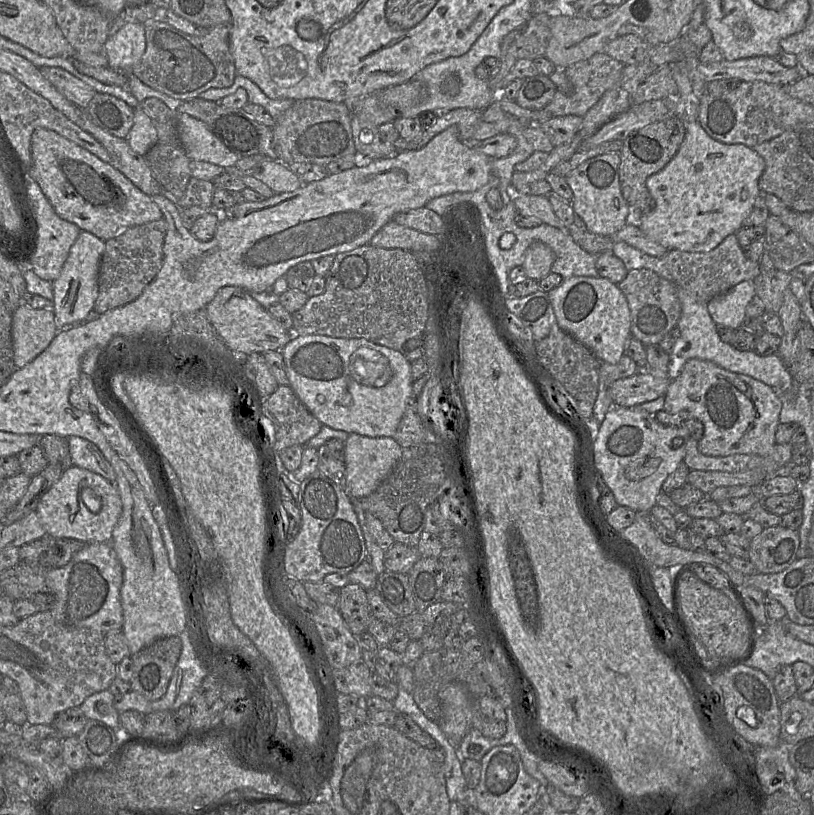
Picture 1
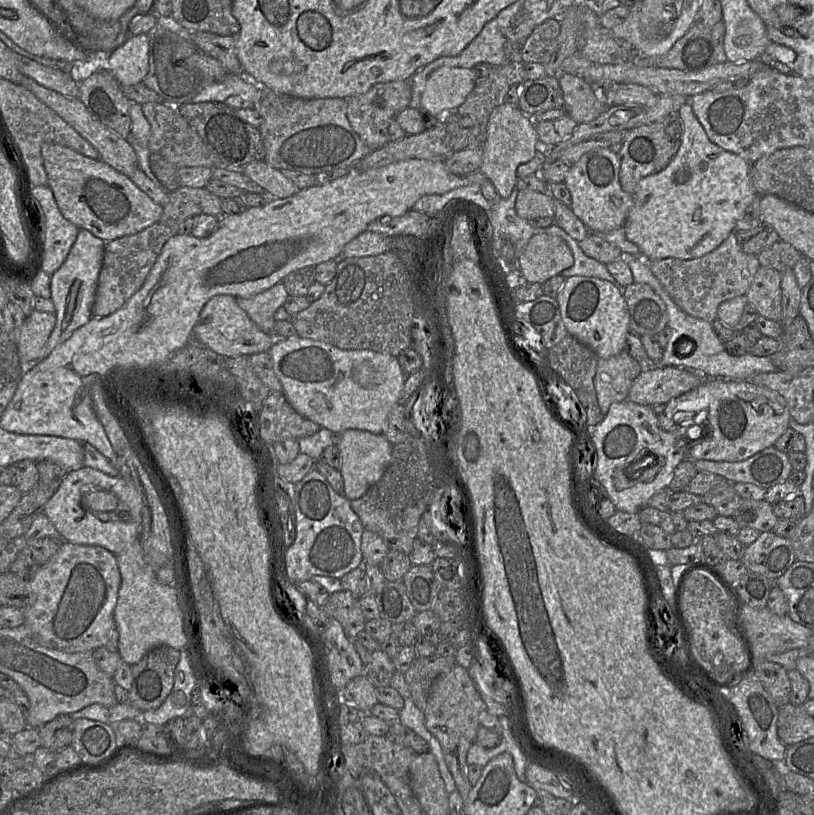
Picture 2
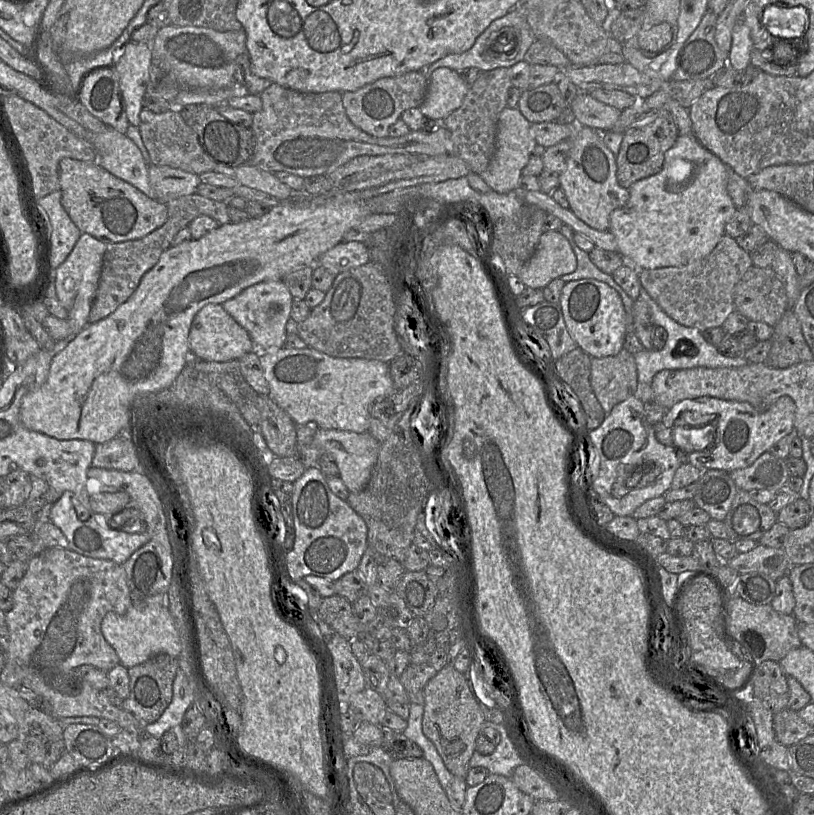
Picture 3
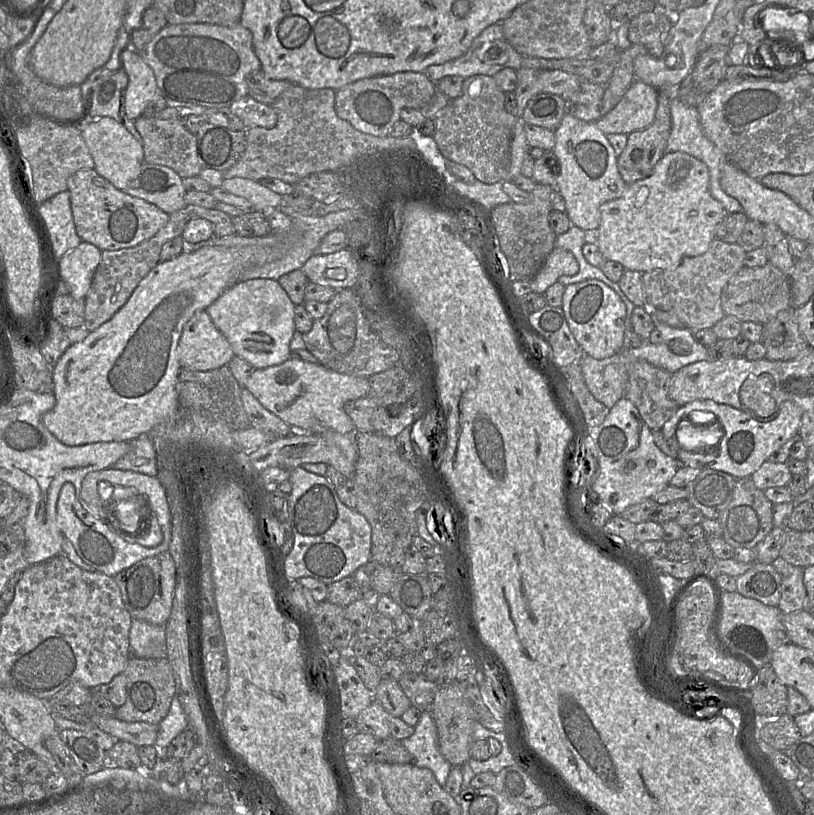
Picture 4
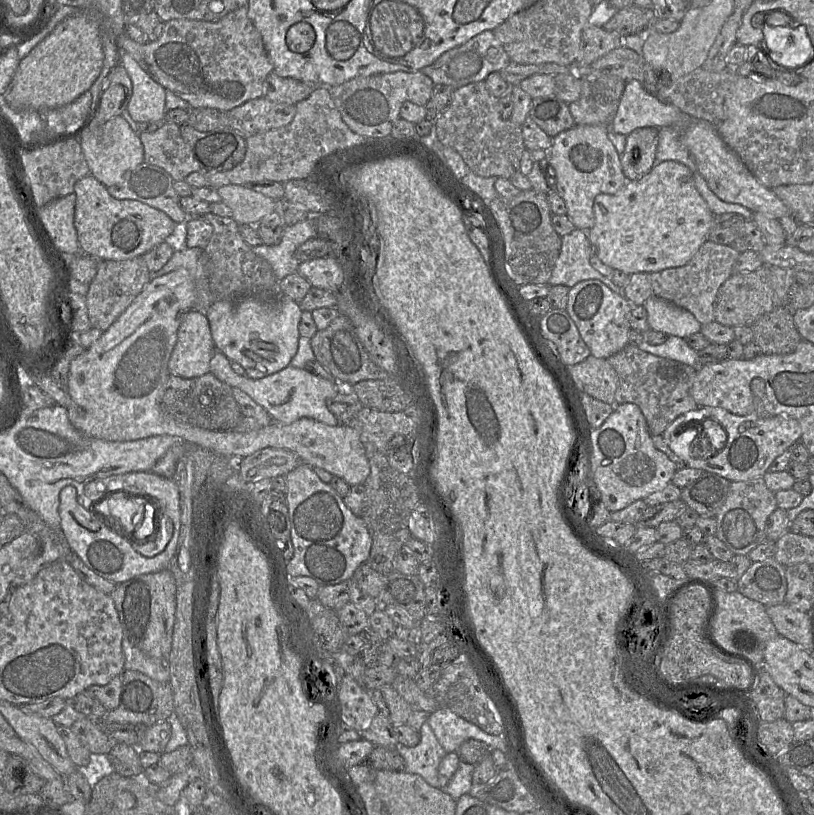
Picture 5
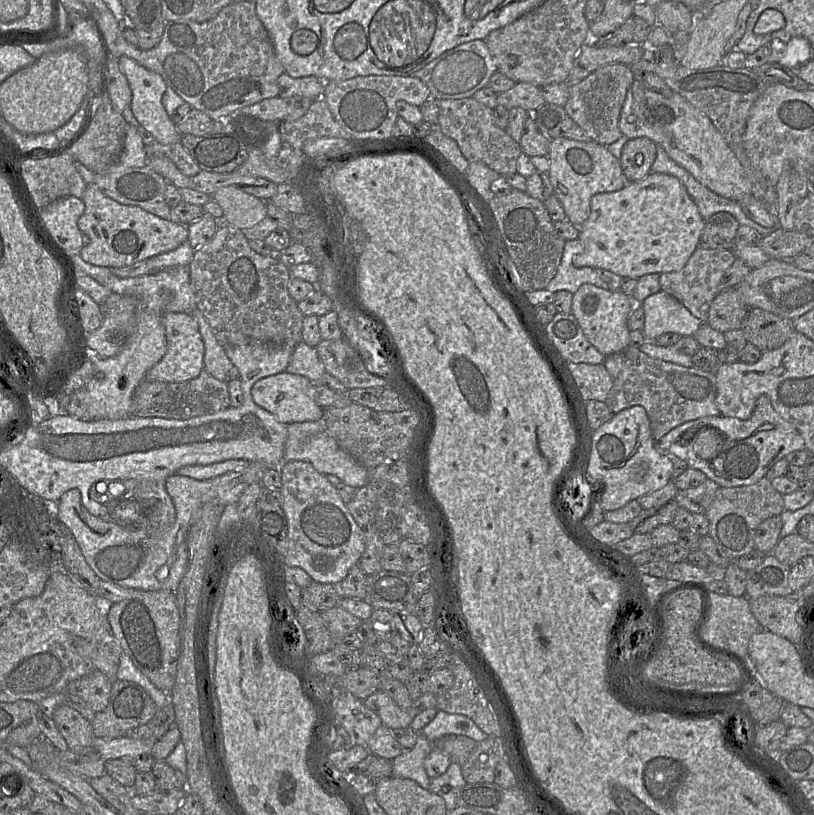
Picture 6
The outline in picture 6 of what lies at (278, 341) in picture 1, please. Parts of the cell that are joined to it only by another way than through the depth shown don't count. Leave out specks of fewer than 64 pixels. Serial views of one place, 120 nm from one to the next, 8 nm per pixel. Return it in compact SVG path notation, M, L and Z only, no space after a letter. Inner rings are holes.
M169 312L162 316L167 351L162 359L146 374L144 380L184 382L196 378L204 369L204 342L197 321L191 314Z

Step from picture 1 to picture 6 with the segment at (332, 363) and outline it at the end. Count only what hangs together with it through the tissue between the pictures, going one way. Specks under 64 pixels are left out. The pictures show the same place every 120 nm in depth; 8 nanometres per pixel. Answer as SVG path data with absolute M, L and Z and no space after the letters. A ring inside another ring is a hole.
M195 309L190 314L197 321L204 342L204 369L214 378L228 382L228 371L233 364L224 347L217 341L210 325L199 309ZM286 371L258 380L252 387L254 402L273 414L281 423L317 421L324 417L322 409L314 400L314 383L308 378Z

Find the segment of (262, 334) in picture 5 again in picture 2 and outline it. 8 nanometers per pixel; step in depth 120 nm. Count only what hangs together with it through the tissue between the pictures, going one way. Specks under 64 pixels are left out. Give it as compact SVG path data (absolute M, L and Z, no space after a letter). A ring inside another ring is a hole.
M283 282L249 298L236 298L237 303L265 333L274 334L275 312L283 306L288 292Z

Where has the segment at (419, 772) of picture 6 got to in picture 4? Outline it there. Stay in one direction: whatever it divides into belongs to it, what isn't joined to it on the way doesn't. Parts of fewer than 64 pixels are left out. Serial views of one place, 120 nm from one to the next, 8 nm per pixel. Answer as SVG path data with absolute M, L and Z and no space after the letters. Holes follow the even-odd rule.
M430 712L421 713L414 733L401 743L412 754L414 765L430 769L443 787L452 766L439 750L437 729Z

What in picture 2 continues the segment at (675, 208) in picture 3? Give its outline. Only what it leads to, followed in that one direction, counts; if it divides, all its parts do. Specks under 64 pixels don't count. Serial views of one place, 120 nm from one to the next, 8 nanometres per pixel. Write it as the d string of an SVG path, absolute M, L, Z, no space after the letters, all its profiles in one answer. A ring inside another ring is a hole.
M690 102L681 106L677 114L683 123L681 146L664 170L639 181L632 195L633 206L623 226L627 239L635 243L651 261L665 258L691 260L714 251L731 233L736 233L736 223L758 196L751 182L752 164L711 142Z

